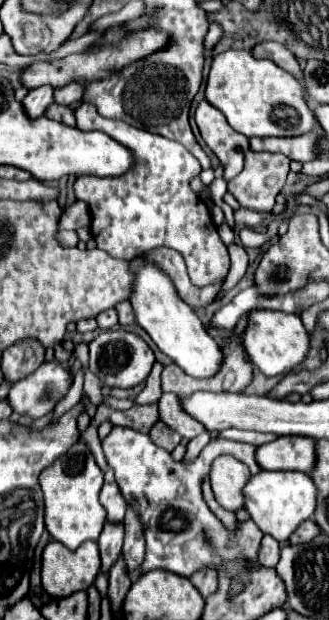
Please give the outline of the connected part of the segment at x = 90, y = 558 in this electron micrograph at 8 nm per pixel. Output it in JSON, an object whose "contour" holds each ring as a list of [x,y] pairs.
{"contour":[[[49,541],[41,561],[41,583],[51,597],[69,597],[71,593],[87,591],[93,585],[99,569],[101,569],[101,557],[95,541],[85,541],[85,545],[81,545],[81,549],[77,551],[69,551],[65,549],[65,545],[57,541]]]}

